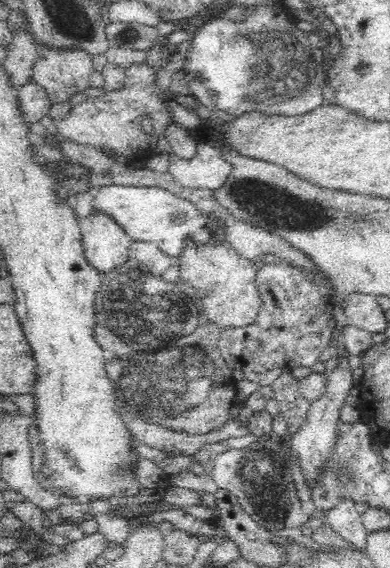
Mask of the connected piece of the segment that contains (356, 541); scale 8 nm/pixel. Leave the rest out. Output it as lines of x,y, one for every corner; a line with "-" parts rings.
344,497
334,509
326,510
326,523
352,547
360,552
366,551
368,532
363,525
360,513
356,511
354,500

